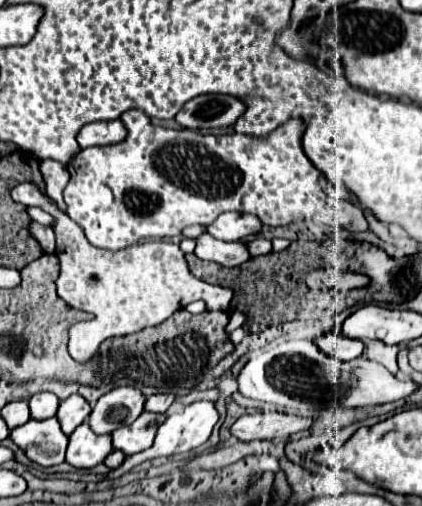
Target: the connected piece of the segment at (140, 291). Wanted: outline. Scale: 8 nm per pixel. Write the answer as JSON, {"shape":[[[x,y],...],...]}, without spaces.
{"shape":[[[65,213],[63,219],[55,221],[55,237],[55,255],[61,265],[57,293],[67,305],[93,313],[95,317],[88,324],[74,324],[69,329],[69,353],[75,361],[89,361],[97,353],[101,341],[109,337],[137,333],[163,323],[191,301],[203,299],[209,311],[227,311],[233,297],[231,289],[195,279],[187,271],[183,251],[175,243],[147,241],[121,251],[99,249],[87,241],[83,229]]]}

